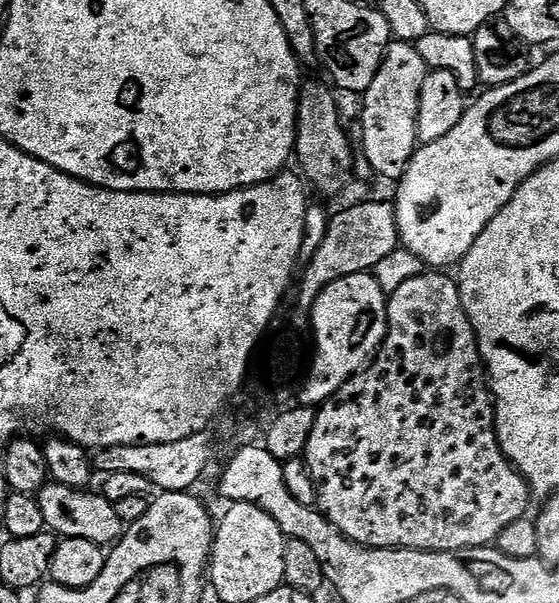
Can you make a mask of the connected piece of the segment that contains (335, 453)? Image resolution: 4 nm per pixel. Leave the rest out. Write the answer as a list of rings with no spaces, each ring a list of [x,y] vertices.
[[[423,273],[398,285],[388,295],[388,336],[372,362],[352,376],[332,396],[321,403],[315,412],[313,431],[310,433],[302,458],[316,486],[318,510],[352,543],[363,547],[405,547],[415,551],[461,551],[471,547],[495,544],[496,538],[510,525],[510,521],[525,518],[528,512],[530,488],[527,479],[504,456],[496,436],[496,409],[490,384],[484,370],[484,360],[476,344],[476,334],[464,312],[460,285],[448,273]]]

